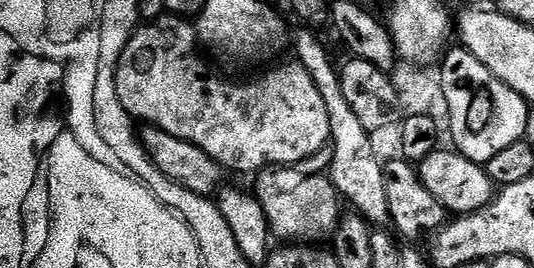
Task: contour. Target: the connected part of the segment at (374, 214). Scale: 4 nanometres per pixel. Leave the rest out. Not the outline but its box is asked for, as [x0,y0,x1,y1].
[294,28,389,224]

